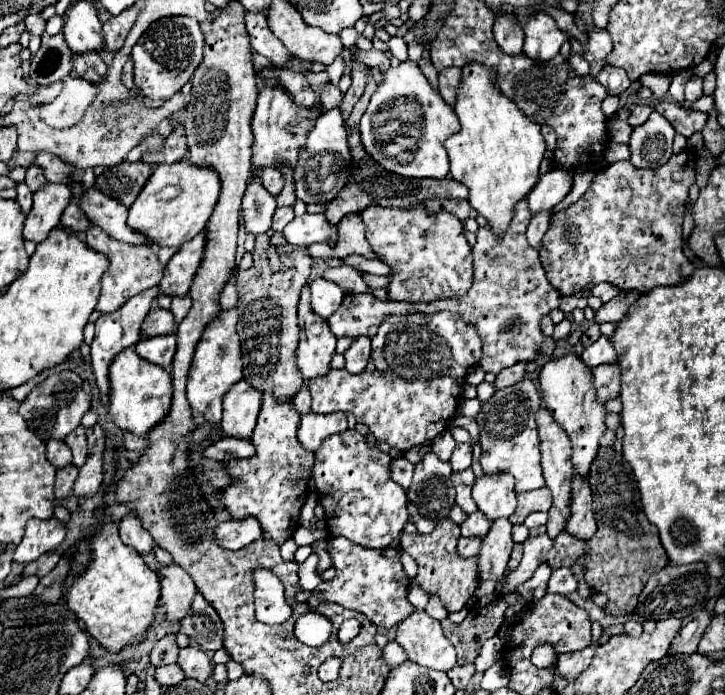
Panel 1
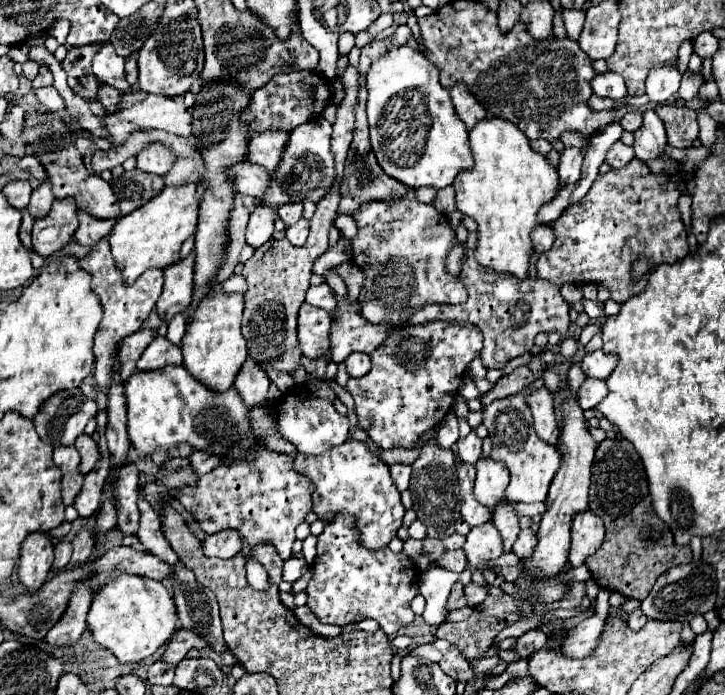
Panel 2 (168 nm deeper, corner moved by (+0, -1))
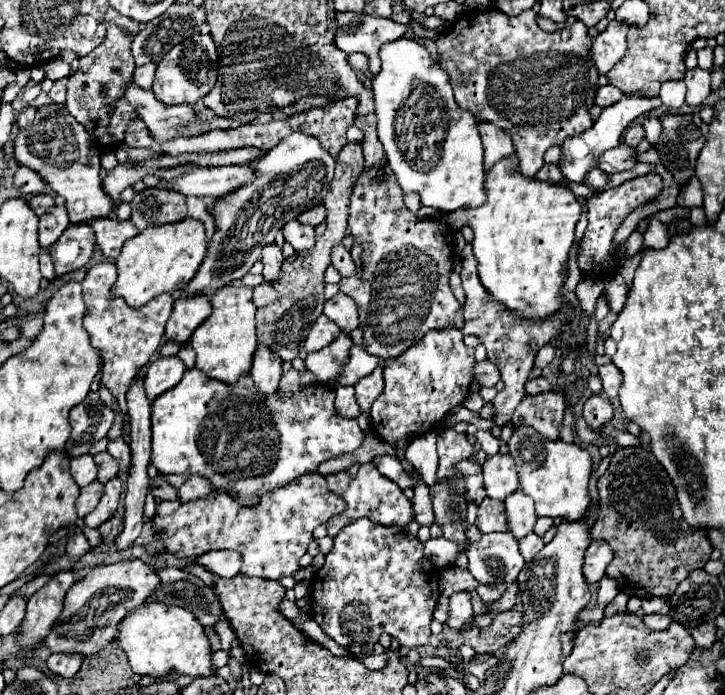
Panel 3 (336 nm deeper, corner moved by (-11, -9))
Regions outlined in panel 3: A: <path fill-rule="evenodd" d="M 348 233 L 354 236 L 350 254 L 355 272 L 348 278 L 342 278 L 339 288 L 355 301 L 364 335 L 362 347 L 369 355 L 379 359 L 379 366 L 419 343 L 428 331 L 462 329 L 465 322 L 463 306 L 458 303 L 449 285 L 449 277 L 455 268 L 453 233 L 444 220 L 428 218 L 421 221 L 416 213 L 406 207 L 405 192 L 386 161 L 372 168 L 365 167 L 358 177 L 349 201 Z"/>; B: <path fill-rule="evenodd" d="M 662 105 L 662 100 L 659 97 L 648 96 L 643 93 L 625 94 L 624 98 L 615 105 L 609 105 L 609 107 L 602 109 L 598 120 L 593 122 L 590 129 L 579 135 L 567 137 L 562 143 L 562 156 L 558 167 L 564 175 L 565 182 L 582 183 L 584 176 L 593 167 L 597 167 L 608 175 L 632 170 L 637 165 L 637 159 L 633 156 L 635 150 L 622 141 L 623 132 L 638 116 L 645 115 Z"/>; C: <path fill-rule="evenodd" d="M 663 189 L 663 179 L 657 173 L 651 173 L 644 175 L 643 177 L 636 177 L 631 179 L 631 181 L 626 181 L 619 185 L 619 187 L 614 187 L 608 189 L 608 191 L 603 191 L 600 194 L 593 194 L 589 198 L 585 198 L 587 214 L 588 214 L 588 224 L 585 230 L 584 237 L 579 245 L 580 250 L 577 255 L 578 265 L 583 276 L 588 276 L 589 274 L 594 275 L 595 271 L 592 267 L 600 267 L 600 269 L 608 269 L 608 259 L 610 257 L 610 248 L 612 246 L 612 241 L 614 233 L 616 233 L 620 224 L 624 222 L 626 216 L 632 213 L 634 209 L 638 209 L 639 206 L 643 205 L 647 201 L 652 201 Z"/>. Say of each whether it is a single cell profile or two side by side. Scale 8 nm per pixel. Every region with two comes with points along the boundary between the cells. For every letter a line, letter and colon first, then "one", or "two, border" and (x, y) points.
A: one
B: two, border (622, 141), (616, 146), (608, 148), (598, 158), (597, 166)
C: one

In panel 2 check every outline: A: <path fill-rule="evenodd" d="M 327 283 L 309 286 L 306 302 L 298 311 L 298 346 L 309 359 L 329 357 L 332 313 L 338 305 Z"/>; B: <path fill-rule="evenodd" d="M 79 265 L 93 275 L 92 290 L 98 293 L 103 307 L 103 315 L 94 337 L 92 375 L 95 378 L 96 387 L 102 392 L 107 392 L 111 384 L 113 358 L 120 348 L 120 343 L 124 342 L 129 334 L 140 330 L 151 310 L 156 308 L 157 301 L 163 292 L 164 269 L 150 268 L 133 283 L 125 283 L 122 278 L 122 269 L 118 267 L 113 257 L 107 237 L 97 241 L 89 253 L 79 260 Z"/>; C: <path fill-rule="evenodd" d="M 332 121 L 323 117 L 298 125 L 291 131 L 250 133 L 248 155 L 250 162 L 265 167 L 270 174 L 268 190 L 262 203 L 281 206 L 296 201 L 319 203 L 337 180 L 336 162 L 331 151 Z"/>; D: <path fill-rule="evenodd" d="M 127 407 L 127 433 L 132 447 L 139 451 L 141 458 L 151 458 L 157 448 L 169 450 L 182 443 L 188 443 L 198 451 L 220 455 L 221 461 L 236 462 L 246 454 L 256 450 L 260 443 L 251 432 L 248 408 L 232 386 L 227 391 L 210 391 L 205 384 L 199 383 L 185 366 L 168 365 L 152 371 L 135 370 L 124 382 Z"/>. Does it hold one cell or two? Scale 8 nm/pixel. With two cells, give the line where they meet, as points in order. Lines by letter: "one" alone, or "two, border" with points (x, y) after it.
A: two, border (306, 302), (308, 301), (315, 306), (319, 306), (331, 314)
B: one
C: two, border (290, 131), (276, 169), (270, 175)
D: one

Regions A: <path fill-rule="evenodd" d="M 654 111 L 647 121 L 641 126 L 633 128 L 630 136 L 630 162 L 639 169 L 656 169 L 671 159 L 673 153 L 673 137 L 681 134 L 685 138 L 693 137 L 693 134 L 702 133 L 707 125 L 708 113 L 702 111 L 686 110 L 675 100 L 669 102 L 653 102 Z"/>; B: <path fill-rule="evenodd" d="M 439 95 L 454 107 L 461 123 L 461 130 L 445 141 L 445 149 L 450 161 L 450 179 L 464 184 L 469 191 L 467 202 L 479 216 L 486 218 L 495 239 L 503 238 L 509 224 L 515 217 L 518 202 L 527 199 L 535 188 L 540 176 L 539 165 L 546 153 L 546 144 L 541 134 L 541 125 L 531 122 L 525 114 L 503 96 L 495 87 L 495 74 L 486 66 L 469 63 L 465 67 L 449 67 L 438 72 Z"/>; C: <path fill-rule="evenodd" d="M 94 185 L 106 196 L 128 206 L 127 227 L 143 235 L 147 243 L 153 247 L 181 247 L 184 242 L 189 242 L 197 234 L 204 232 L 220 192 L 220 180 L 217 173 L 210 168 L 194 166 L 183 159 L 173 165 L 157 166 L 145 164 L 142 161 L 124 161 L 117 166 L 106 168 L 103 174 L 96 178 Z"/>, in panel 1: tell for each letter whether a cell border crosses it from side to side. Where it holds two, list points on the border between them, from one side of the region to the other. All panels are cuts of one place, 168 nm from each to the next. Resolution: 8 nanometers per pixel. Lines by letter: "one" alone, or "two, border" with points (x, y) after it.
A: two, border (654, 111), (656, 110), (660, 113), (676, 133)
B: two, border (462, 67), (461, 80), (457, 87), (454, 106)
C: two, border (156, 166), (132, 201), (130, 207)

